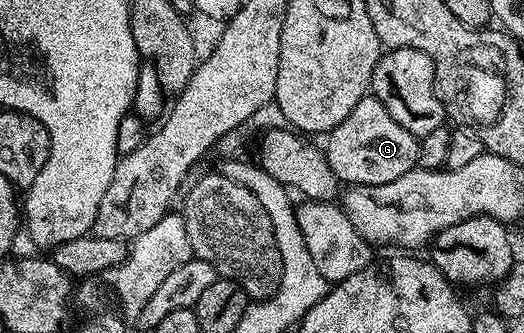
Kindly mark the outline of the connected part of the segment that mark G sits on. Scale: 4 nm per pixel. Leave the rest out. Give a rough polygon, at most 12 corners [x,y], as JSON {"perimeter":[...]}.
{"perimeter":[[371,95],[327,134],[348,187],[417,168],[418,138]]}

